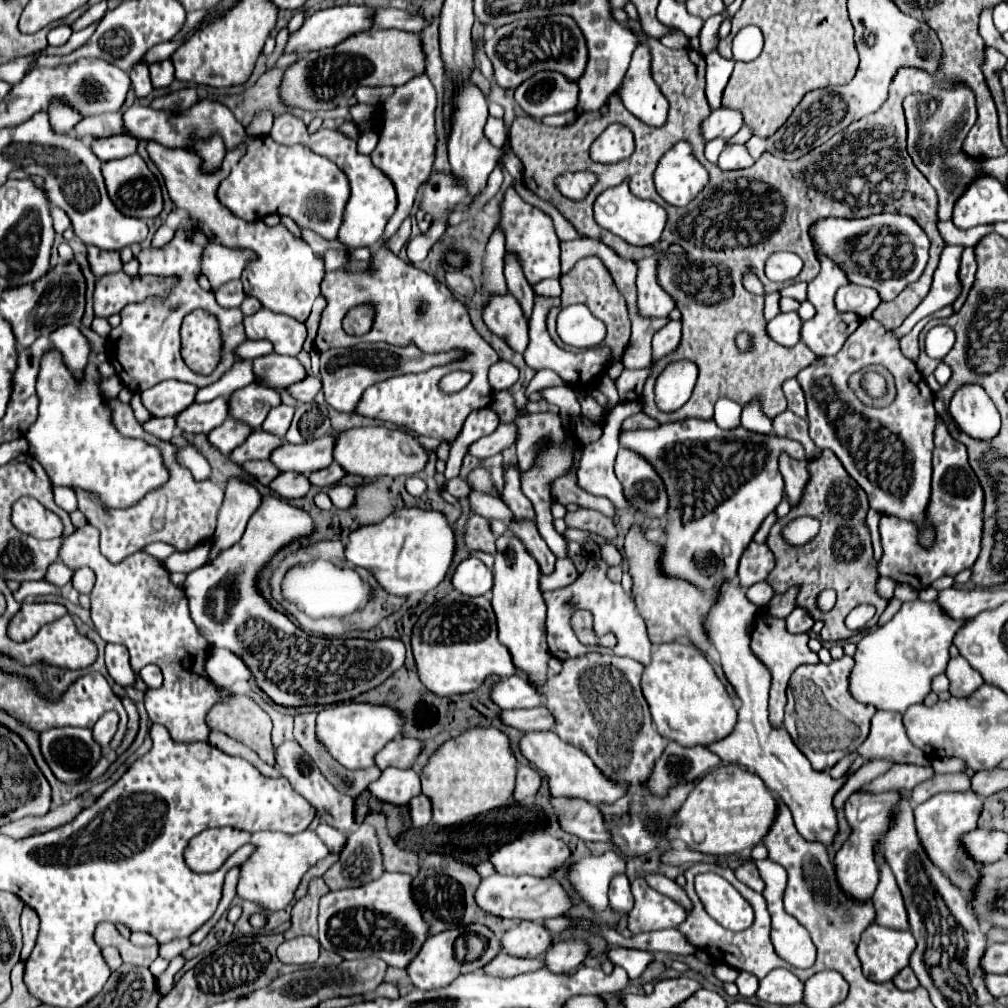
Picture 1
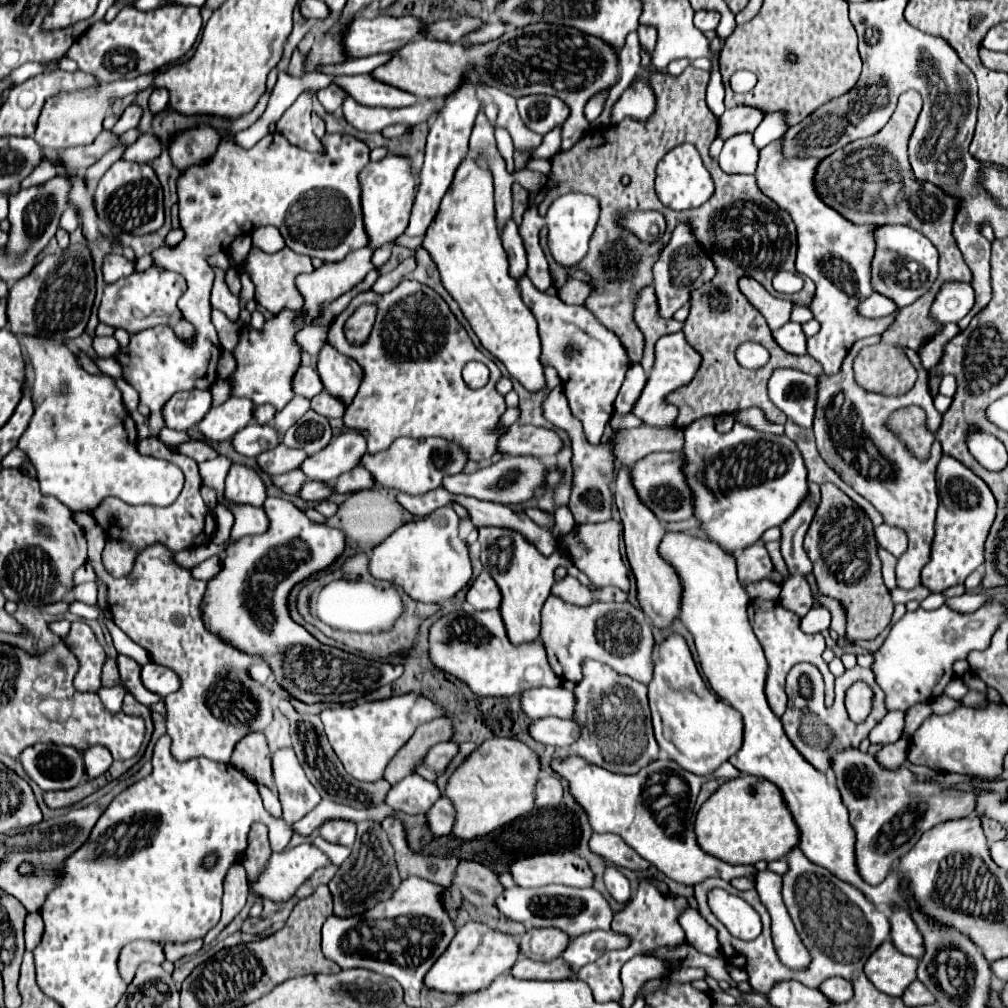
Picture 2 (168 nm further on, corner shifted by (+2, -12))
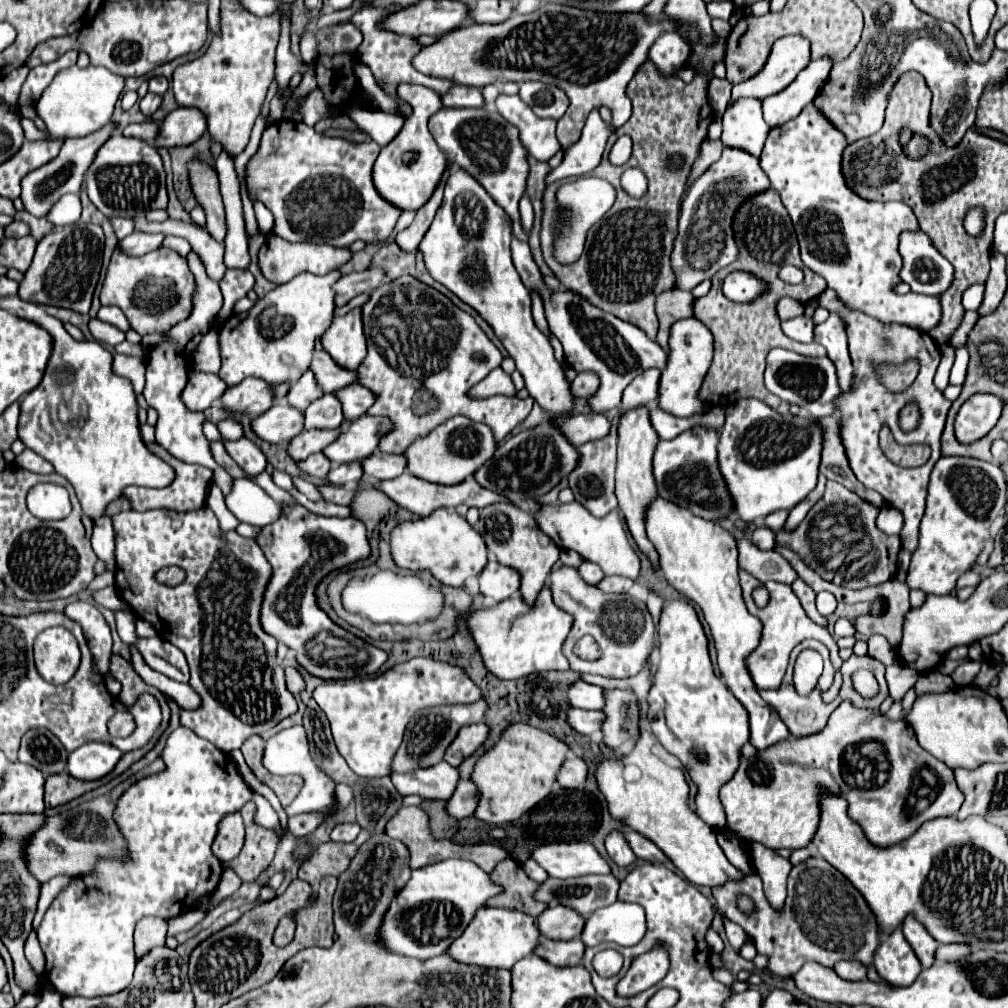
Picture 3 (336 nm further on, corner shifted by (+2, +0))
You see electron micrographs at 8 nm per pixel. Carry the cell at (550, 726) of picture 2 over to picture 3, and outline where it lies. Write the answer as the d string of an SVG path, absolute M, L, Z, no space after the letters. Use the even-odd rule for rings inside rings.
M569 708L567 710L567 724L579 732L579 734L597 734L599 728L601 728L601 722L603 722L603 712L595 710L595 712L589 712L589 710L581 710L581 708Z

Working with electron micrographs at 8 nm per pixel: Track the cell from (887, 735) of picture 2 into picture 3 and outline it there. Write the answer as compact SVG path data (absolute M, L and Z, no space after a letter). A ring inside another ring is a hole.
M891 664L887 668L887 684L889 684L889 696L893 702L903 700L903 696L915 686L919 674L911 668L903 668L901 664Z

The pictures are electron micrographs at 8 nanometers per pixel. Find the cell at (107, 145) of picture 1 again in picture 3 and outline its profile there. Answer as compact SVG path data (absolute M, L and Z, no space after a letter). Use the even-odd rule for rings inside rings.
M177 108L171 114L167 114L167 118L159 124L155 146L171 148L191 144L203 134L205 128L205 116L201 116L197 108Z

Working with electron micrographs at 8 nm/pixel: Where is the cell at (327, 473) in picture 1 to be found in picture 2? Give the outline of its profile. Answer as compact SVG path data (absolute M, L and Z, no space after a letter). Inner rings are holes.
M357 466L357 468L353 468L353 470L347 472L347 474L343 474L343 476L337 480L335 492L351 494L351 492L367 490L367 488L373 488L373 486L375 486L375 480L373 480L373 476L369 474L369 470L363 468L363 466Z

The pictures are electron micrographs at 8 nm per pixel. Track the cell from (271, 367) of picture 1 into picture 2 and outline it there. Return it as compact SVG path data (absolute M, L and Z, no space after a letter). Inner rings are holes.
M301 366L293 378L293 390L295 394L301 394L305 398L313 398L317 394L321 394L323 384L321 384L321 378L317 376L317 370L309 368L309 366Z

